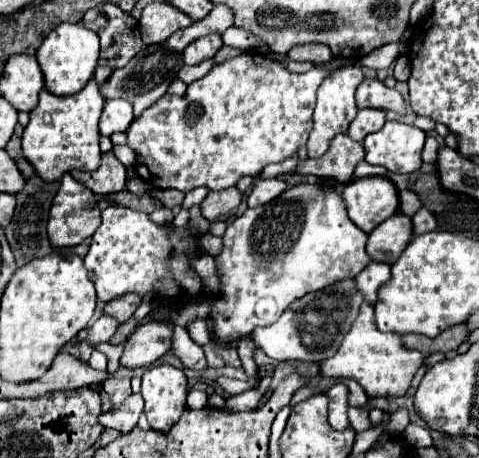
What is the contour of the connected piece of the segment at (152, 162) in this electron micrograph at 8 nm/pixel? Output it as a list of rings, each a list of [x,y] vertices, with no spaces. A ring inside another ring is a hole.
[[[246,52],[230,58],[212,68],[202,80],[188,84],[184,96],[164,94],[158,102],[146,108],[138,118],[132,120],[126,130],[128,146],[136,154],[136,172],[152,188],[176,188],[190,192],[198,186],[210,190],[224,190],[236,186],[242,176],[258,176],[268,164],[282,162],[296,154],[312,130],[312,112],[316,104],[316,90],[330,70],[312,68],[304,74],[288,72],[278,60]]]

